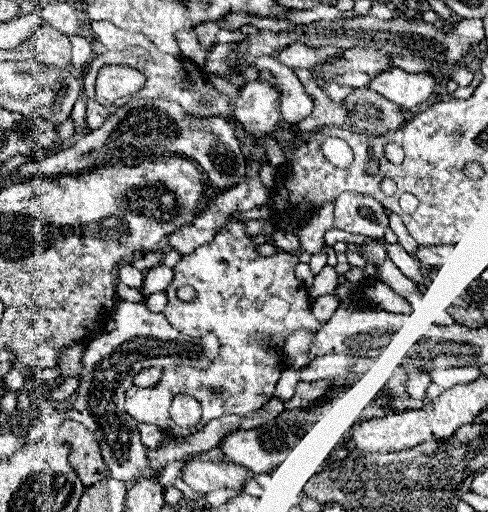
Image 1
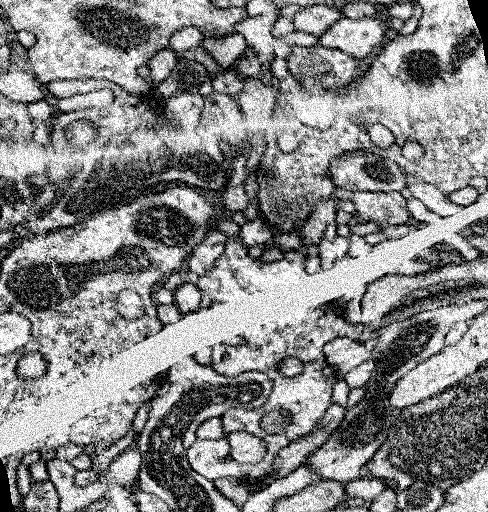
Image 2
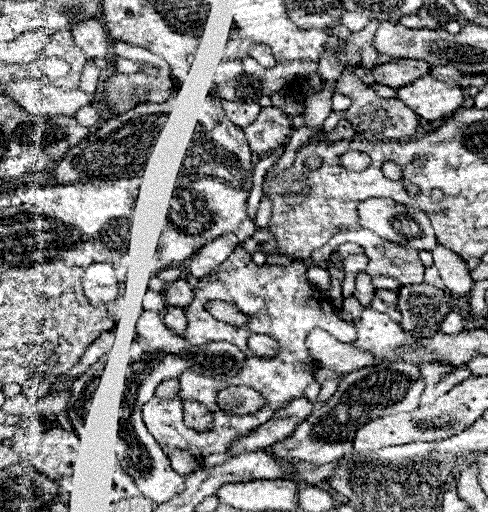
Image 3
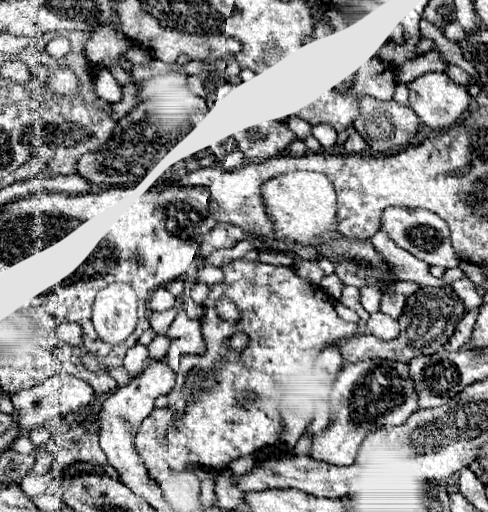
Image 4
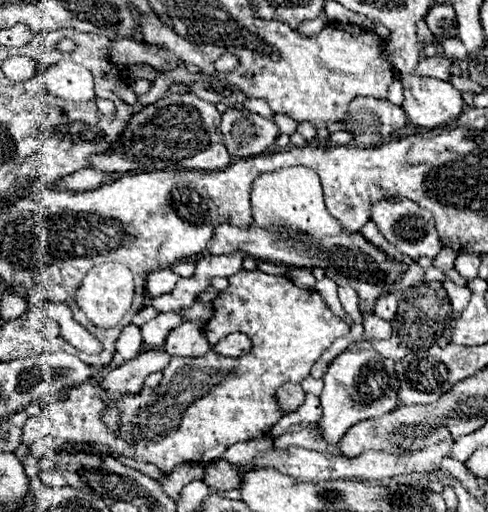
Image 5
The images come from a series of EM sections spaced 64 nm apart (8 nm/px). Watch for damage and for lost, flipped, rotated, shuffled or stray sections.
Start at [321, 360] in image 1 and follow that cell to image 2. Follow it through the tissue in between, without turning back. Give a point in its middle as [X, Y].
[359, 376]

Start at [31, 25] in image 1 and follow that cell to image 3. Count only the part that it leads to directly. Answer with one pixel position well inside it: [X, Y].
[19, 51]

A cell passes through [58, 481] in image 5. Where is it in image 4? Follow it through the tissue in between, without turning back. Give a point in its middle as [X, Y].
[46, 503]

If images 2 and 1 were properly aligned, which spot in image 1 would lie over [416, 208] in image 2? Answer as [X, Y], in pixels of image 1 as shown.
[400, 259]

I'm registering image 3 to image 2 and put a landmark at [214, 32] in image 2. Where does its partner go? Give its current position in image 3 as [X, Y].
[287, 48]

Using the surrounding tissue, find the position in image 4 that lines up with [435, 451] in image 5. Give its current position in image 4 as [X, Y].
[442, 457]

